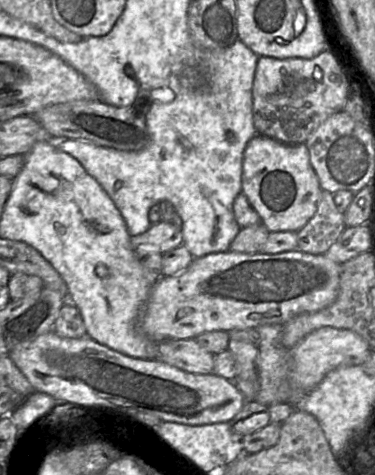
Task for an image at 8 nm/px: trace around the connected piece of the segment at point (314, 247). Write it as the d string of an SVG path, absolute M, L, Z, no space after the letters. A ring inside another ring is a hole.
M322 190L316 213L297 231L297 249L310 254L324 254L345 228L344 213L336 207L333 194Z

